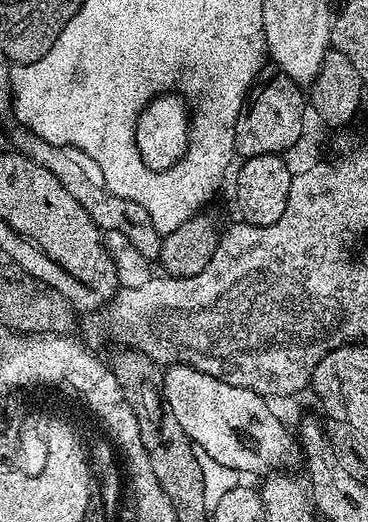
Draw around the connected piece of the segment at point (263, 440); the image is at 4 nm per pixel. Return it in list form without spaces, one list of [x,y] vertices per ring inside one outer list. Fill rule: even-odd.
[[[170,365],[164,370],[165,398],[176,418],[187,431],[190,441],[200,451],[206,452],[219,464],[233,468],[240,475],[247,473],[268,474],[270,471],[280,470],[282,467],[293,467],[302,460],[303,450],[298,438],[277,418],[277,413],[272,409],[266,398],[260,397],[255,391],[247,387],[235,387],[231,383],[223,383],[223,379],[215,379],[203,371],[195,371],[186,365]]]

